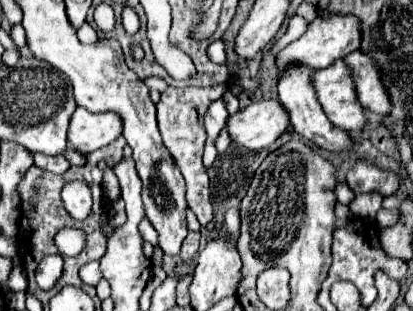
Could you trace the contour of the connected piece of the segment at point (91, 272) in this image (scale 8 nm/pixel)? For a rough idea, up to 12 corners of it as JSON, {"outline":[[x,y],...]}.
{"outline":[[98,261],[82,267],[80,279],[96,287],[102,279]]}

